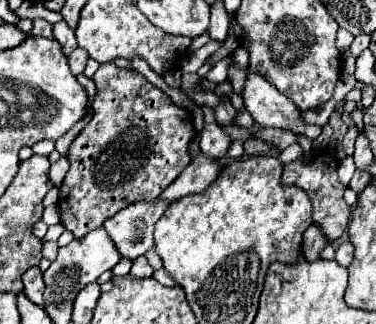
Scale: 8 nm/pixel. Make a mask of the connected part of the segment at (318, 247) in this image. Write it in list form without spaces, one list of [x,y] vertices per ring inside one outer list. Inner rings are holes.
[[[311,224],[307,230],[305,230],[305,236],[303,236],[303,246],[305,246],[305,260],[319,260],[319,252],[327,246],[329,242],[323,238],[321,230]]]

